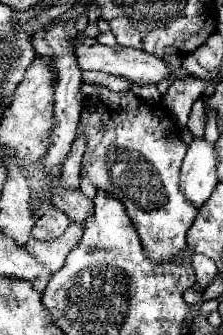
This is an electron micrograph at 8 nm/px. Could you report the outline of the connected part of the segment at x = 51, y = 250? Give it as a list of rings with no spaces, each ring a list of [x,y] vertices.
[[[71,222],[69,228],[65,230],[65,234],[61,234],[59,238],[47,240],[47,242],[41,242],[41,240],[31,238],[27,242],[25,250],[29,250],[29,254],[39,264],[43,264],[45,268],[49,268],[51,272],[57,272],[57,270],[63,268],[67,254],[71,252],[73,246],[77,246],[77,242],[81,240],[81,236],[83,236],[83,226]]]

